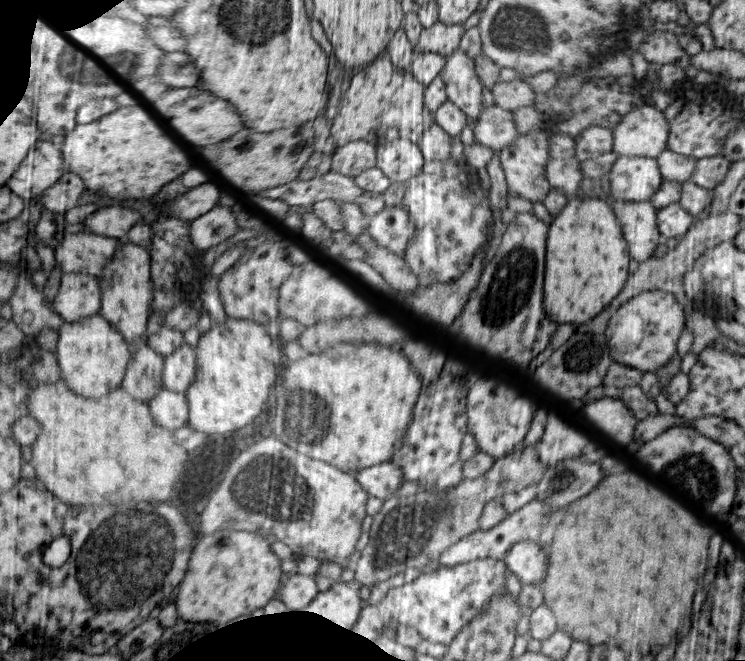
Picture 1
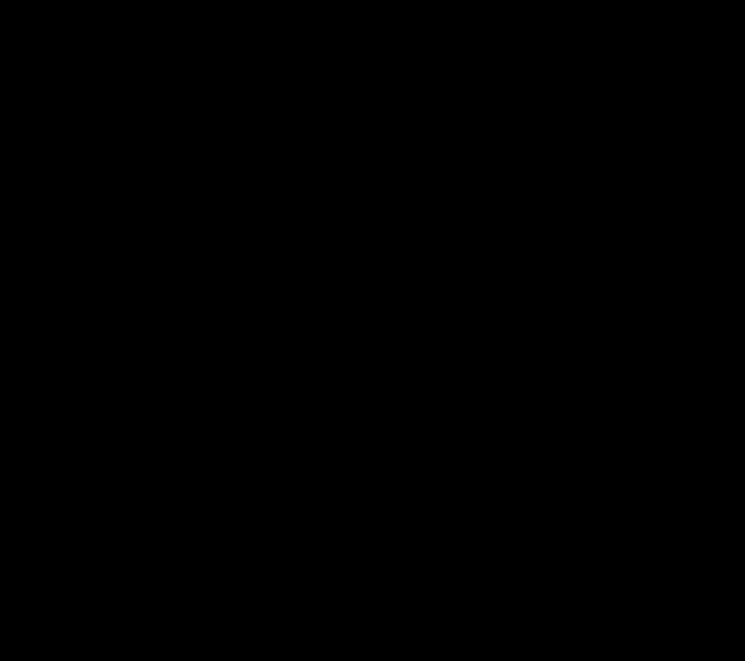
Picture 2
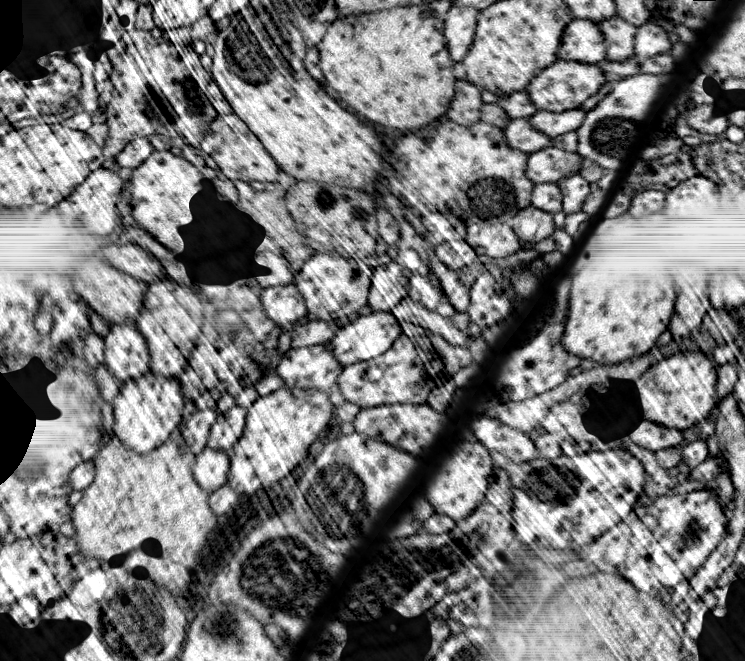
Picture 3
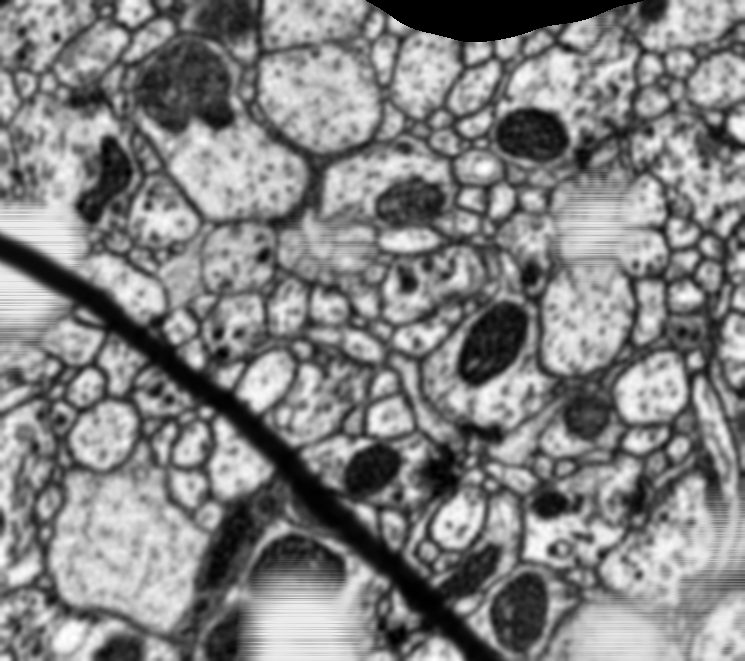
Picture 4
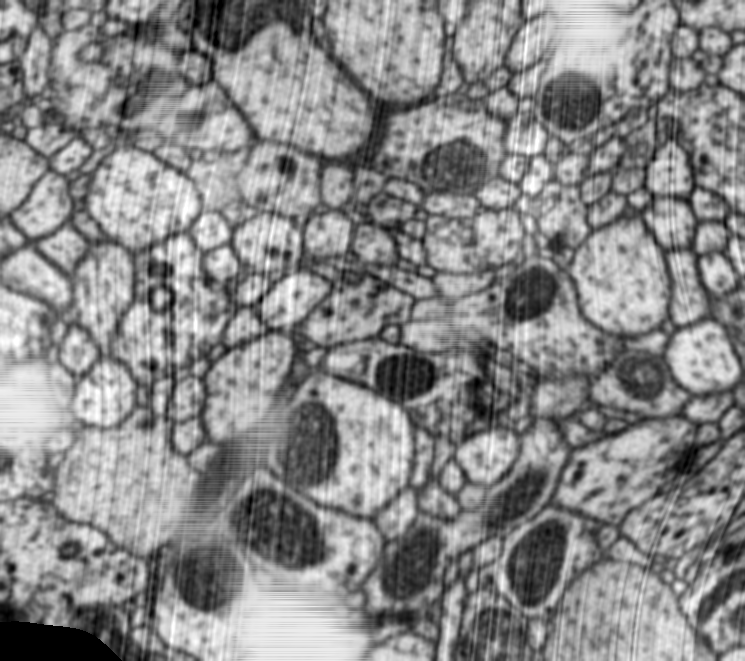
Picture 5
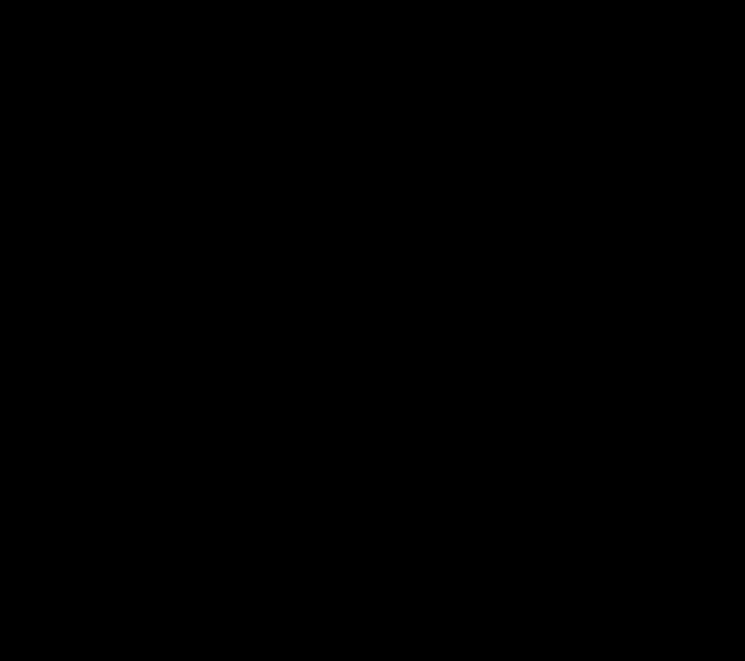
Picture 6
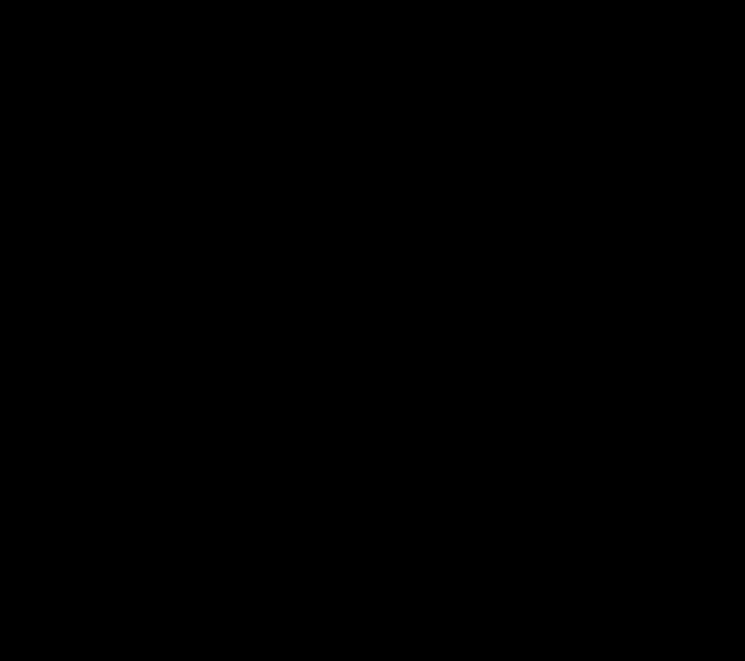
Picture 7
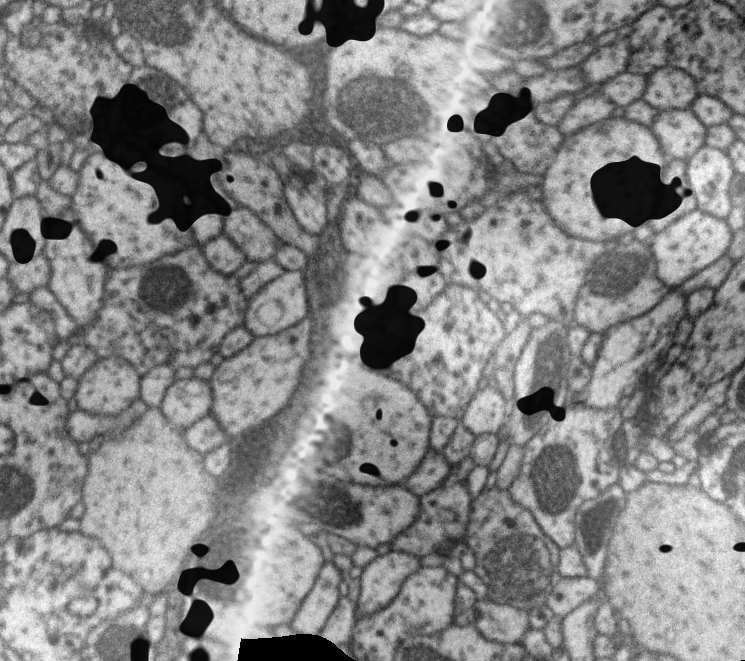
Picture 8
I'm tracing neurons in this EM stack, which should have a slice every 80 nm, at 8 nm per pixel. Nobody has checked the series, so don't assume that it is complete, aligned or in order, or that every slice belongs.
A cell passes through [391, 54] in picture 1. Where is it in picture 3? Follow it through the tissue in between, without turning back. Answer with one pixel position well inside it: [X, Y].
[464, 110]

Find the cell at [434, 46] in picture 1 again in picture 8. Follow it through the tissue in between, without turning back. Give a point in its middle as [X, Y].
[447, 9]

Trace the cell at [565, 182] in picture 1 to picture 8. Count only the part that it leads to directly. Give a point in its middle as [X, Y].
[596, 108]

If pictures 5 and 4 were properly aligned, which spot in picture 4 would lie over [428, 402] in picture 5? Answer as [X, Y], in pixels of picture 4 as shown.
[397, 490]

